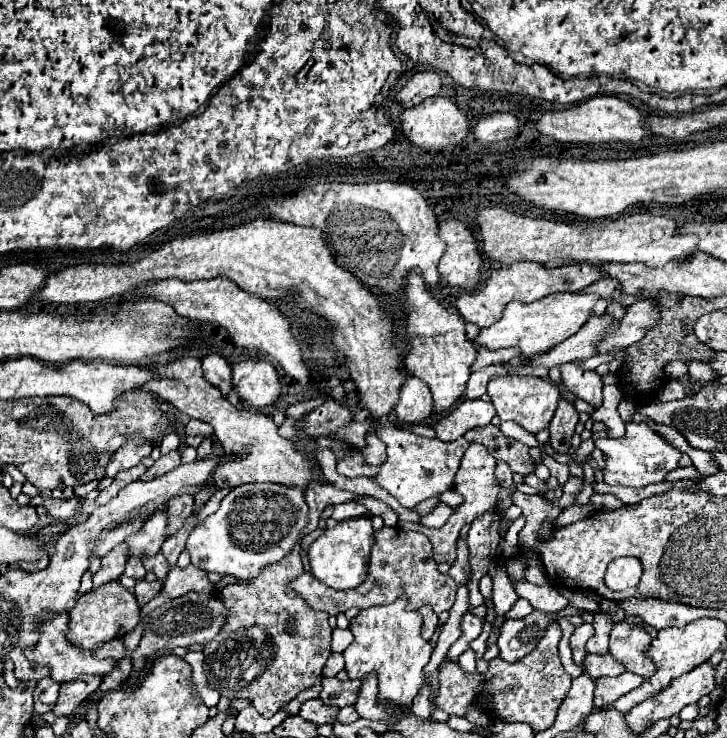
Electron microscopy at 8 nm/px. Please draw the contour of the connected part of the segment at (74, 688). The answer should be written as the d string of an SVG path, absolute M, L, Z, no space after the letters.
M84 674L78 680L74 678L72 682L64 682L60 686L60 696L54 706L54 712L58 716L70 716L78 708L80 702L84 702L92 692L98 690L102 680L104 680L104 676L100 676L100 674L90 674L90 676Z

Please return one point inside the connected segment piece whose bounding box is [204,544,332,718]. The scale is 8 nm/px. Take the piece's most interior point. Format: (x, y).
(273, 646)

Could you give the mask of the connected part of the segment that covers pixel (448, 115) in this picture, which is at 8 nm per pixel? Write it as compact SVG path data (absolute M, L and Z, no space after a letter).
M444 96L426 98L424 104L404 110L400 114L400 126L412 144L426 150L442 150L448 144L458 144L472 128L468 116L450 98L444 98Z

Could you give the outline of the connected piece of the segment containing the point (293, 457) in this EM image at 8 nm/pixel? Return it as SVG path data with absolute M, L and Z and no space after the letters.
M184 356L164 366L158 366L158 368L154 366L150 370L156 372L158 378L154 378L152 382L146 382L136 390L148 390L154 396L174 404L180 412L188 414L190 418L208 422L214 428L214 436L224 446L226 454L240 454L240 450L248 446L248 456L232 458L232 462L224 462L214 470L212 478L218 488L224 488L224 486L236 488L248 482L278 482L278 484L304 488L316 476L312 472L312 464L292 448L292 442L288 438L282 438L278 434L278 426L270 416L252 408L236 408L228 400L224 400L220 390L216 390L216 386L204 380L198 358Z

